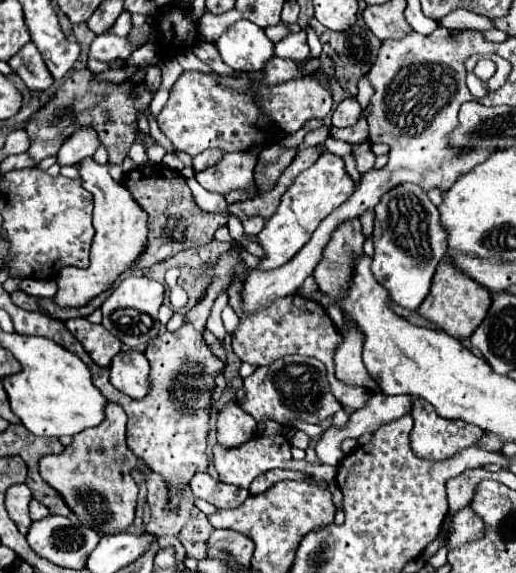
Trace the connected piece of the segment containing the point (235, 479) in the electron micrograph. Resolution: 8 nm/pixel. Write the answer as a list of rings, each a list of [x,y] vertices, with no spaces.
[[[283,434],[277,436],[255,436],[251,438],[247,444],[239,446],[239,448],[223,448],[223,446],[215,446],[213,448],[213,464],[219,472],[219,480],[227,482],[227,484],[235,484],[239,488],[249,488],[249,484],[263,472],[271,470],[271,468],[289,468],[289,470],[301,470],[307,472],[309,476],[319,476],[327,482],[335,480],[335,466],[325,466],[325,464],[309,464],[305,460],[293,460],[291,456],[291,444]]]

